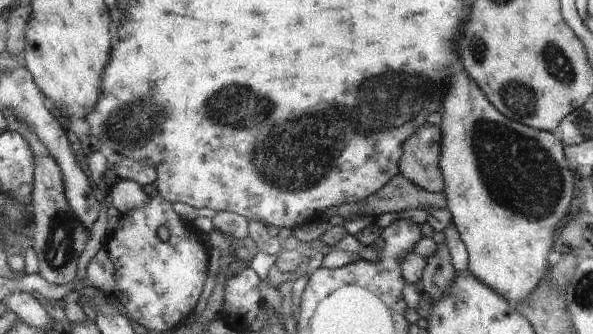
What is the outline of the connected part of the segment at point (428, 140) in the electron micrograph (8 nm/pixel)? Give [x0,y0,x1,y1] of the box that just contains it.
[398,122,443,192]

